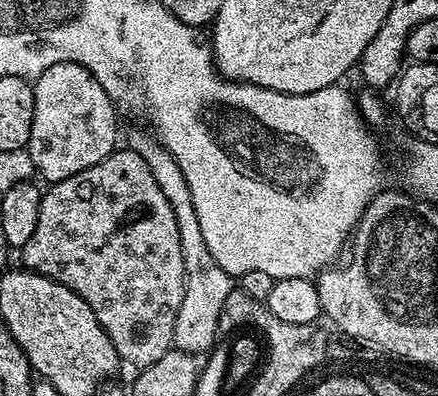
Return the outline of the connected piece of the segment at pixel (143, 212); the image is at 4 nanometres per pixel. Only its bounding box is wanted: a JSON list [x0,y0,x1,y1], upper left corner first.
[21,148,187,368]

